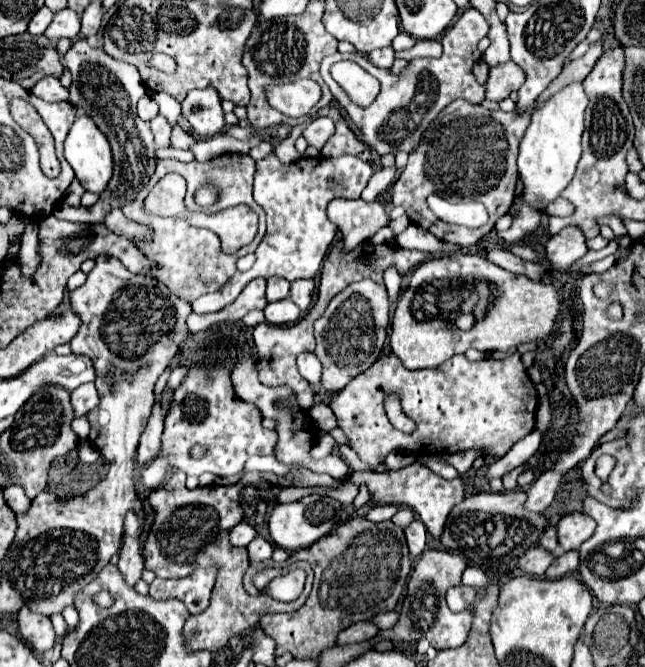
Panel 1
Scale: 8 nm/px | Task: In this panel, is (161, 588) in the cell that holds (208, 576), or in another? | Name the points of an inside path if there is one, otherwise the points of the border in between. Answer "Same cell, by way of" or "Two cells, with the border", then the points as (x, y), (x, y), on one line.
Same cell, by way of (163, 589)

